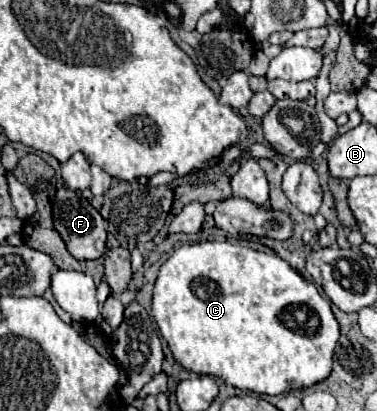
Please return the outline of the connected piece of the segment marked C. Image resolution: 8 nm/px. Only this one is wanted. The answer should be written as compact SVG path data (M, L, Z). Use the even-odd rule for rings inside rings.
M205 241L205 243L195 243L195 245L183 245L173 251L173 255L163 263L159 269L159 277L153 289L153 315L157 319L159 331L169 343L169 349L179 365L183 365L187 371L199 373L199 375L211 375L223 379L227 385L241 389L241 391L255 391L261 395L279 395L285 391L297 391L297 389L307 389L315 383L321 383L329 377L331 367L333 367L333 349L339 341L339 323L331 311L329 301L317 291L317 287L301 277L287 261L277 257L275 253L261 253L243 245L233 245L229 241Z

